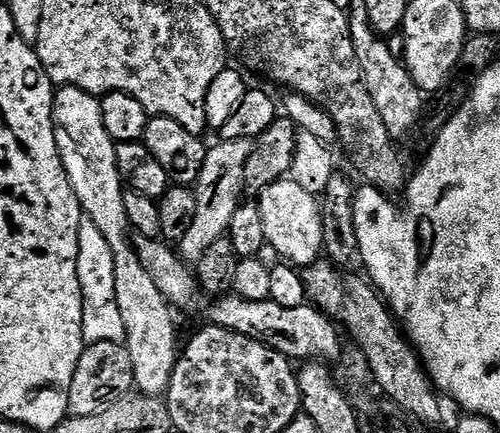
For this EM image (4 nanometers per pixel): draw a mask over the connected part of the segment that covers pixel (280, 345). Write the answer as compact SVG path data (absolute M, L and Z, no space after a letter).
M228 293L216 298L207 311L206 322L212 327L224 327L250 339L269 345L292 361L337 361L343 356L344 340L339 340L338 326L318 307L302 303L297 309L285 309L272 299L245 301L241 296Z

